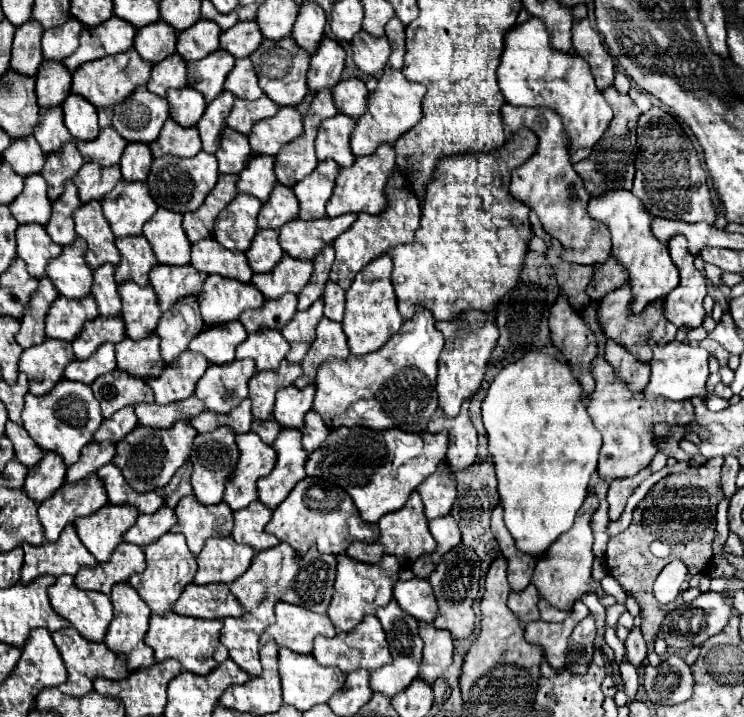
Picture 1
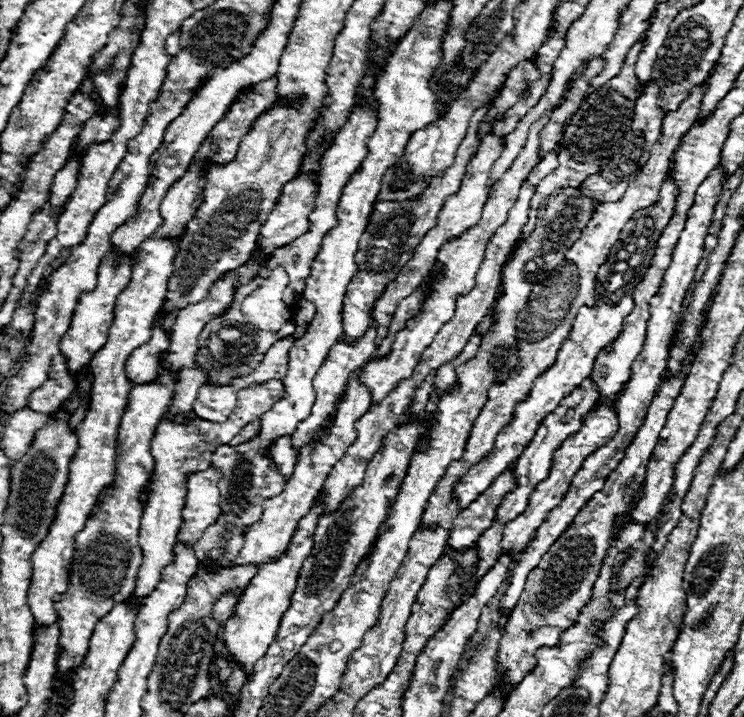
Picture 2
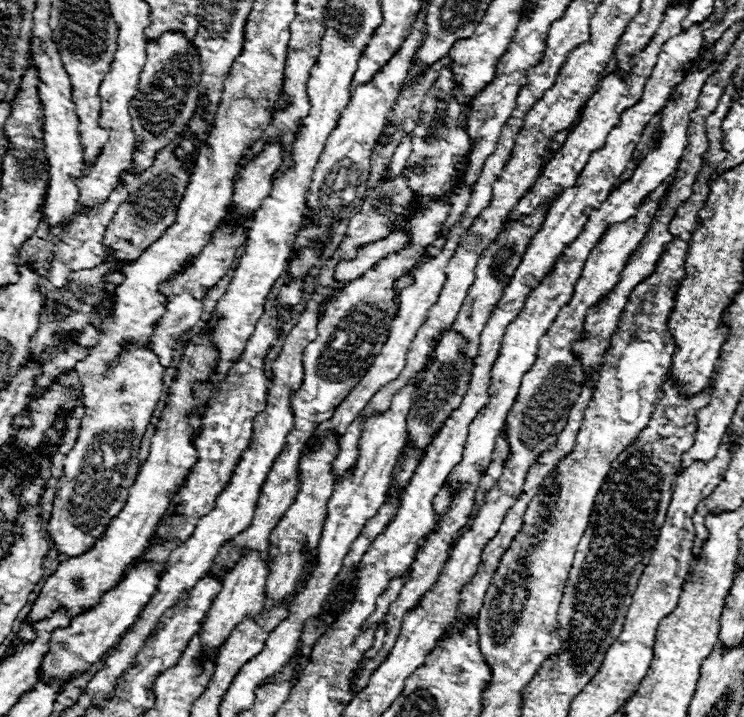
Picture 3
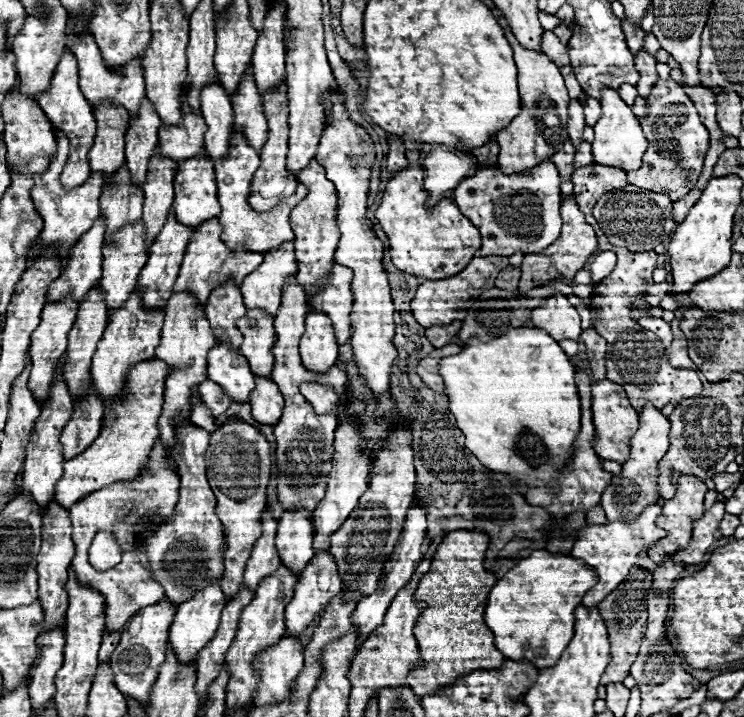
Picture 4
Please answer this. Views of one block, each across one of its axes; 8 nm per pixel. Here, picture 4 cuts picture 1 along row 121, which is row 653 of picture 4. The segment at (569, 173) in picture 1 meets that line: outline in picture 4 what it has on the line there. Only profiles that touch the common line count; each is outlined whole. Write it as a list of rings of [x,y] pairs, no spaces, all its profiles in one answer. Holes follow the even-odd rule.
[[[532,550],[500,578],[492,588],[484,620],[496,636],[496,648],[510,660],[528,660],[536,668],[554,666],[574,632],[574,608],[584,592],[596,584],[596,570],[582,560],[548,550]]]

